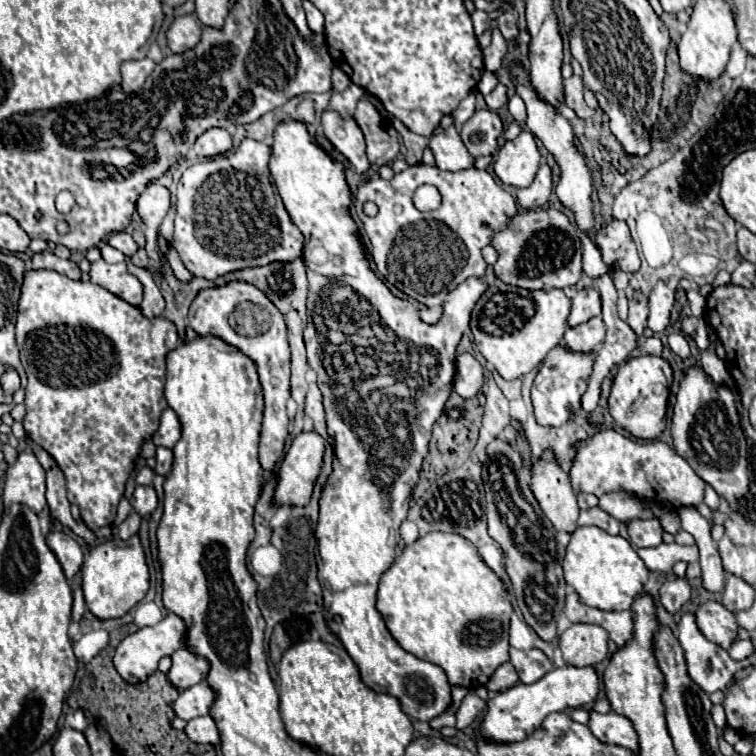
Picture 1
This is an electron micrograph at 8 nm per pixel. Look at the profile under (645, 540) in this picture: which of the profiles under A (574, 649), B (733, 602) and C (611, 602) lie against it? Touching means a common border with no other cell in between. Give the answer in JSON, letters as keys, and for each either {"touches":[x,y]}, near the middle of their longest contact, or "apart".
{"A":"apart","B":"apart","C":{"touches":[630,543]}}

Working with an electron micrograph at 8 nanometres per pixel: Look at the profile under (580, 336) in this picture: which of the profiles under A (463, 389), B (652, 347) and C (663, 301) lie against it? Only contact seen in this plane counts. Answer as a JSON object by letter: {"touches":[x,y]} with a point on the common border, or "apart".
{"A":"apart","B":"apart","C":"apart"}

